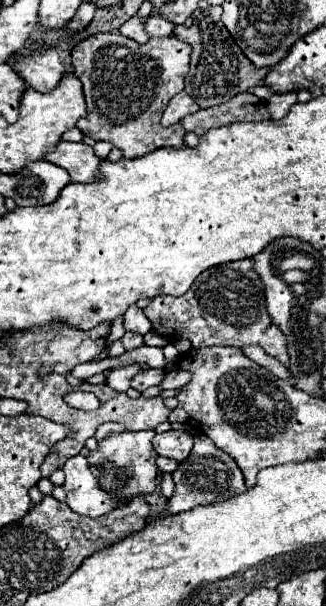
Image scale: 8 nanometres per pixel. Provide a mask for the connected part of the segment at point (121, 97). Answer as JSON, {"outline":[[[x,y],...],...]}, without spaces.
{"outline":[[[97,33],[77,43],[71,49],[71,69],[73,75],[83,83],[83,93],[87,101],[87,117],[79,119],[77,127],[95,141],[113,143],[117,149],[123,151],[123,157],[127,159],[143,157],[161,147],[183,149],[185,147],[183,139],[187,131],[183,131],[181,125],[161,127],[159,119],[169,99],[179,91],[183,91],[183,77],[189,69],[189,55],[191,55],[191,45],[179,41],[175,35],[167,39],[149,39],[145,45],[139,45],[131,39],[125,39],[119,33]]]}

